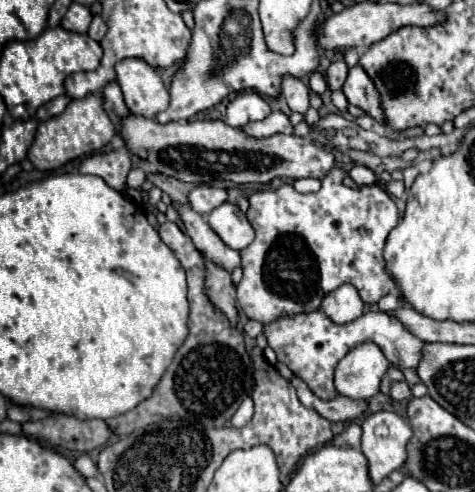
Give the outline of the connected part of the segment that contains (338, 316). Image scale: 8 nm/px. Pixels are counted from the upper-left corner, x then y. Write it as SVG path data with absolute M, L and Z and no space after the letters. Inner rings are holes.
M344 284L330 292L324 300L320 310L334 322L334 324L348 324L354 322L364 314L364 302L360 300L354 286Z

